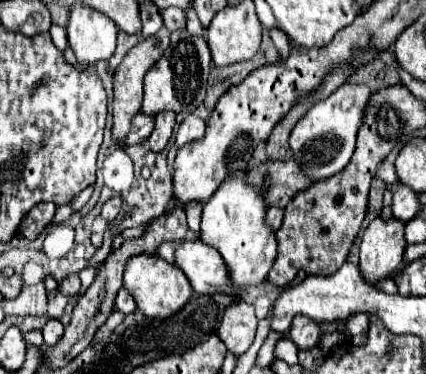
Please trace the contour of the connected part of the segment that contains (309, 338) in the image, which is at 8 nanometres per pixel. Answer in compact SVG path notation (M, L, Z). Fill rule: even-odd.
M304 315L294 317L294 323L290 327L290 339L300 351L316 347L318 337L320 337L320 327L314 319L306 319Z

